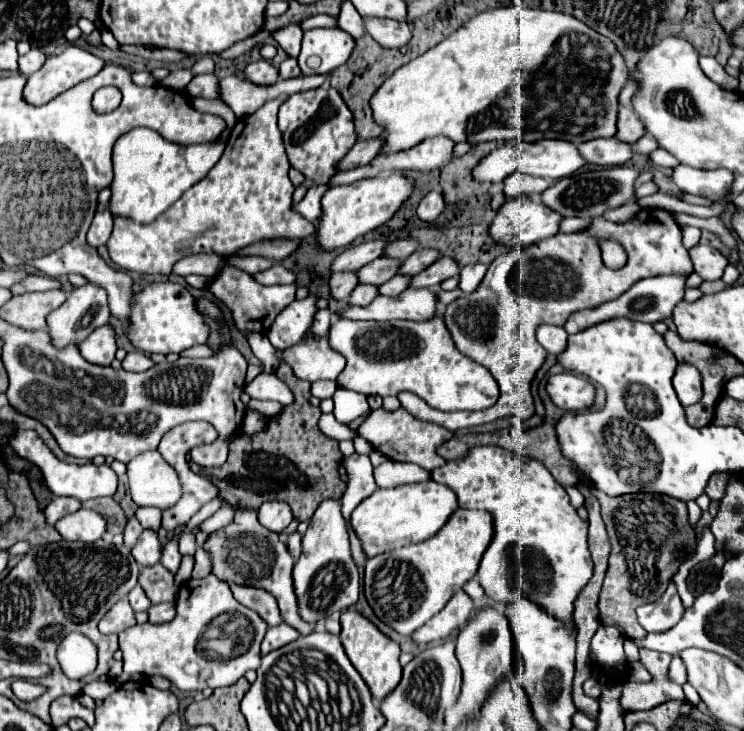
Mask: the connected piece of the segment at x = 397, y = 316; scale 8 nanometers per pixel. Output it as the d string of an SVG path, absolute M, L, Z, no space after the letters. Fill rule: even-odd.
M410 288L402 292L400 296L378 296L368 306L344 306L340 310L340 316L346 320L376 320L376 322L388 322L388 320L428 320L436 312L436 296L428 288Z

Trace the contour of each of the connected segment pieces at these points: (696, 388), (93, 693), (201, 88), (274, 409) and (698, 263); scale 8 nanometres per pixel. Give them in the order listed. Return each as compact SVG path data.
M686 362L678 364L672 382L674 382L676 396L684 408L702 400L702 378L696 366Z
M90 682L84 686L84 694L94 698L96 702L108 698L112 692L116 692L116 684L106 684L106 682Z
M198 74L186 86L190 96L202 98L218 98L218 78L214 74Z
M252 399L247 404L247 408L258 410L258 412L262 412L264 415L272 417L282 410L283 405L276 401L261 401Z
M694 246L690 250L690 258L694 264L694 272L698 272L704 280L718 280L724 274L728 260L712 246Z

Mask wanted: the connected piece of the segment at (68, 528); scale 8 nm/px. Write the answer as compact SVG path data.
M80 508L78 512L68 514L60 522L56 522L56 530L62 534L64 540L78 540L85 544L92 544L104 536L106 520L96 510Z

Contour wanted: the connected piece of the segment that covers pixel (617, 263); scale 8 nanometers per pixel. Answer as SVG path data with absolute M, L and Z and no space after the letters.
M600 240L600 250L608 268L622 268L626 264L626 252L616 240Z

